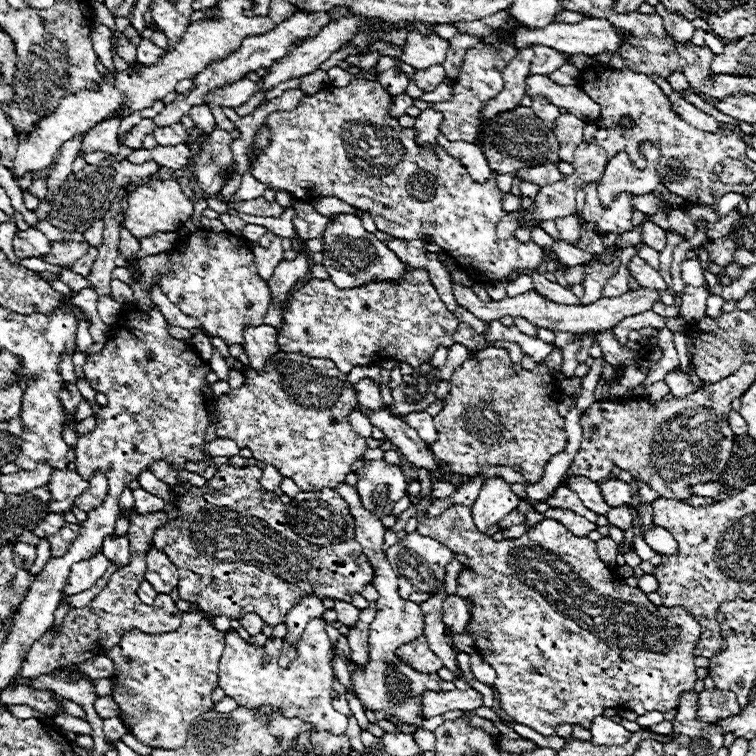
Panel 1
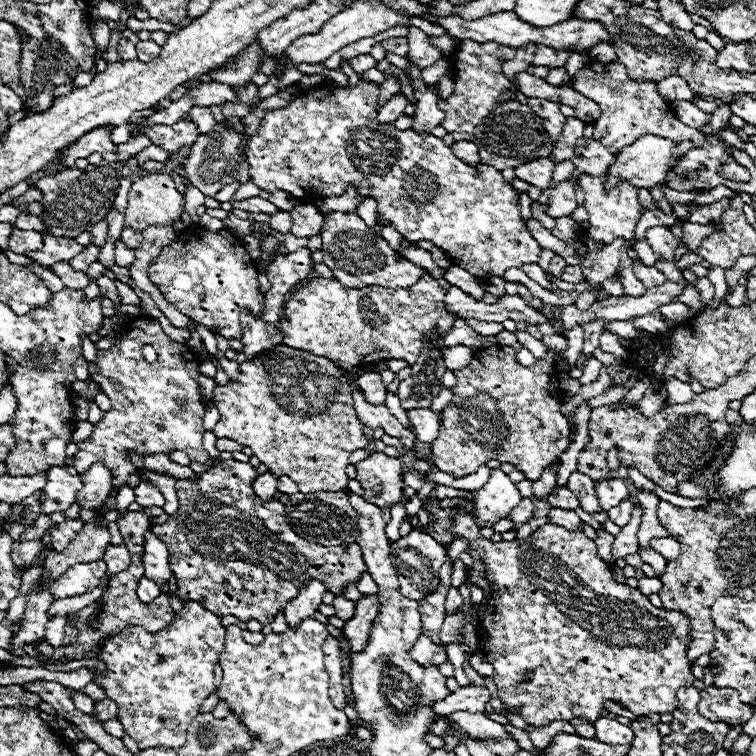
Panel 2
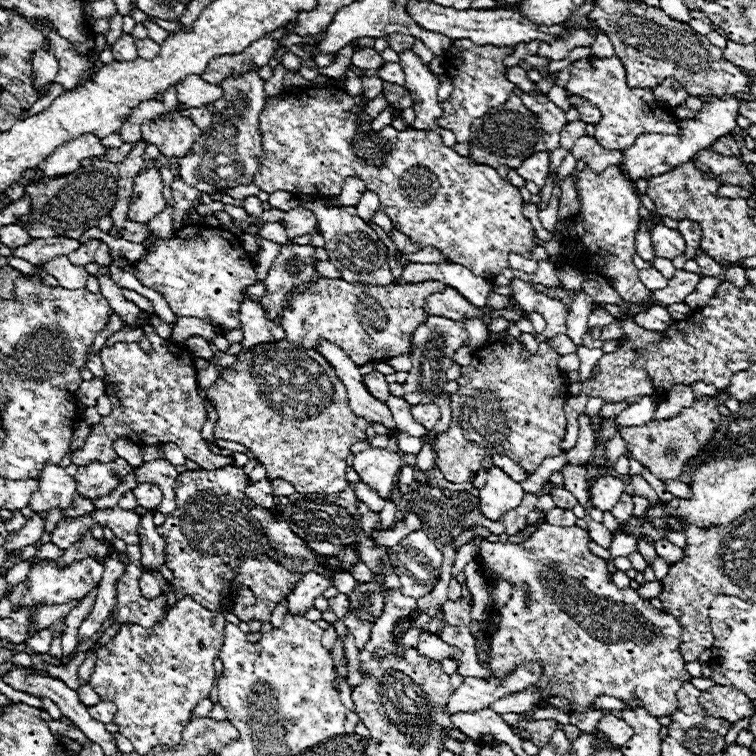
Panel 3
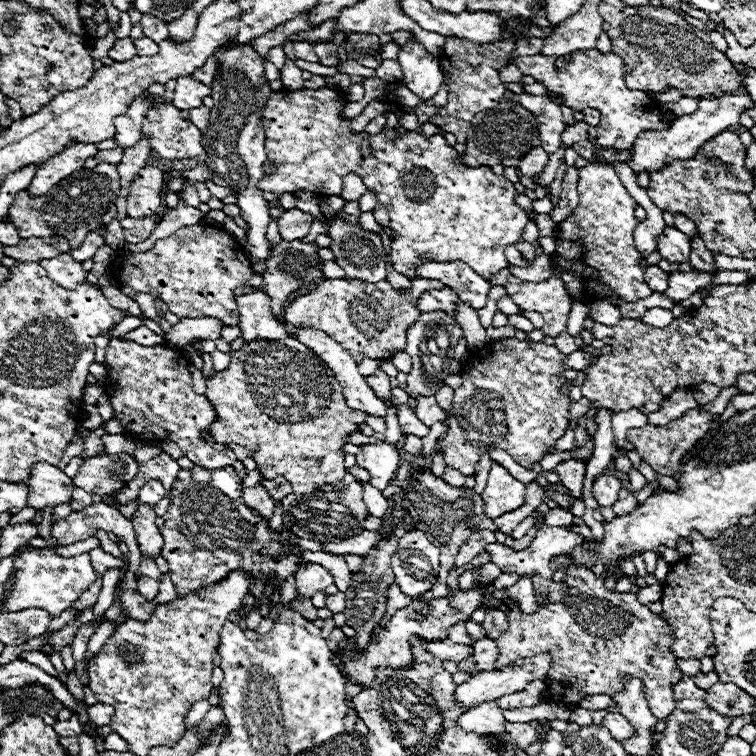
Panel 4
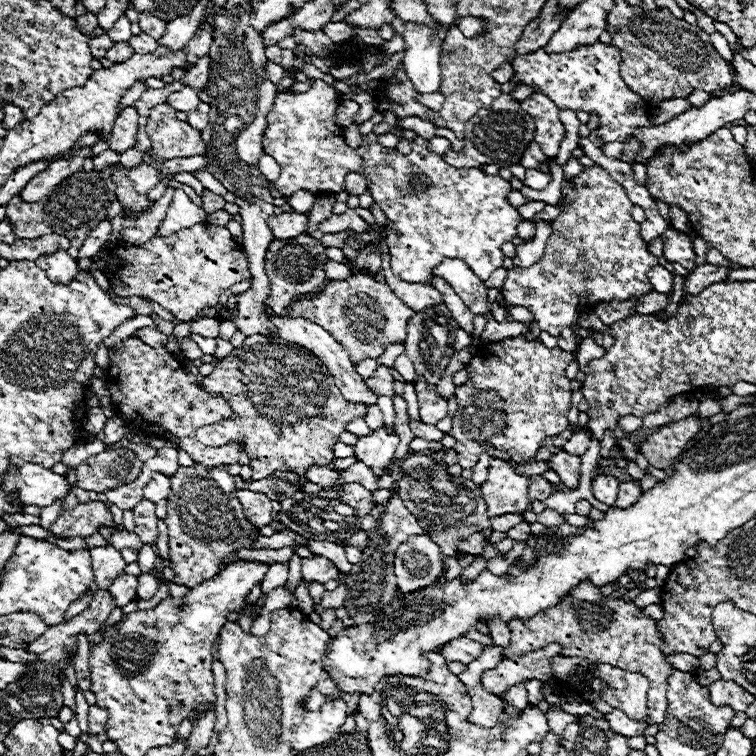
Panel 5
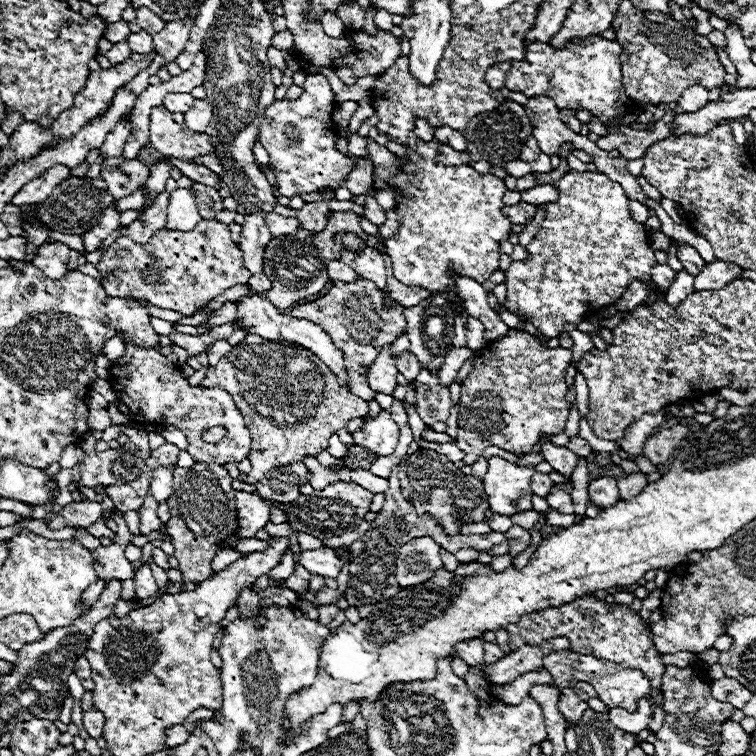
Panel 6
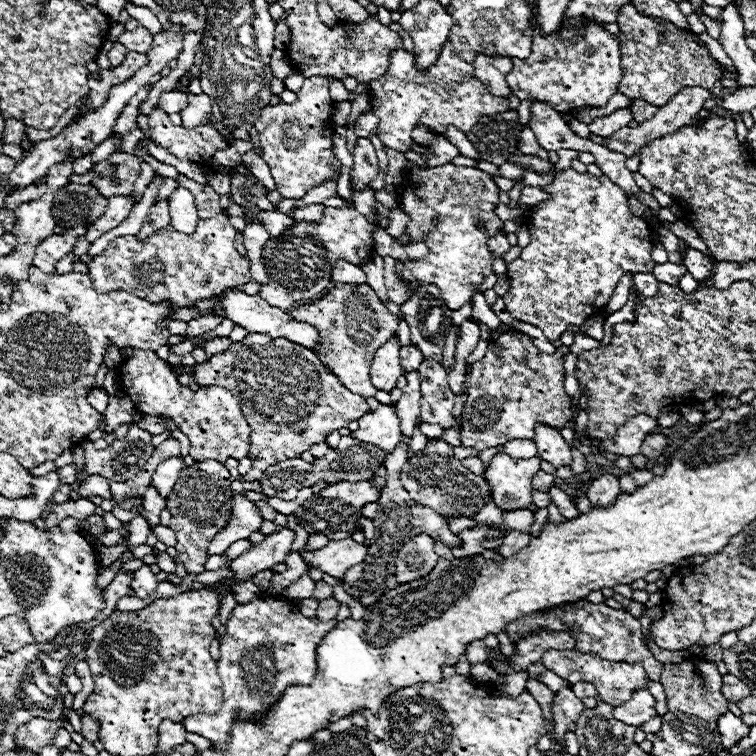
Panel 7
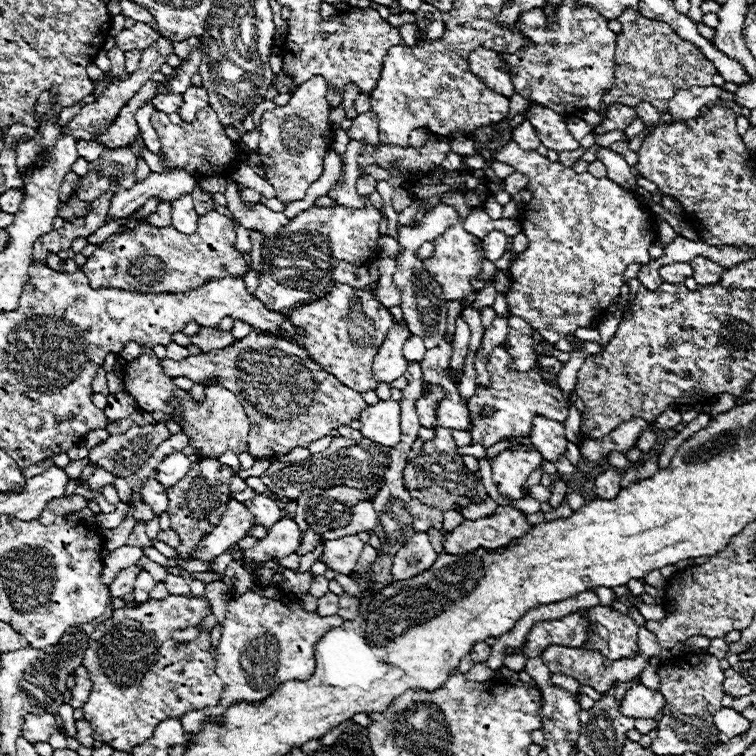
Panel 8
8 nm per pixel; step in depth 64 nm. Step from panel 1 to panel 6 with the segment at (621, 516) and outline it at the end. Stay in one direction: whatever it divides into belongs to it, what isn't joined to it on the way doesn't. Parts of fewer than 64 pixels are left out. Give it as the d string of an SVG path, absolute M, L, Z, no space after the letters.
M634 472L626 478L618 480L618 488L620 488L620 500L630 500L632 496L640 494L642 488L648 484L648 474L644 472Z

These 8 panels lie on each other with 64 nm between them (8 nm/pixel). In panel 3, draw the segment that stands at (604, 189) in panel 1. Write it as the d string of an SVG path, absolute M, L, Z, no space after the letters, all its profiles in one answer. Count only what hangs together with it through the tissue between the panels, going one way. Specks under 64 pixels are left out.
M726 98L716 102L704 102L702 110L696 114L694 120L678 120L680 134L668 136L668 134L644 134L638 136L636 142L624 150L624 162L620 168L632 176L632 180L638 178L652 178L660 176L664 172L670 172L674 166L688 162L696 152L708 148L714 140L718 140L724 134L730 134L736 128L736 116L738 116L740 98Z

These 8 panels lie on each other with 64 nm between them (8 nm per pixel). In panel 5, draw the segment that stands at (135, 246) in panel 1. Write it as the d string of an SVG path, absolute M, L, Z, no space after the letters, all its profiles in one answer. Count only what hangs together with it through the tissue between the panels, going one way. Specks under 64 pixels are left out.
M166 188L162 198L156 200L154 206L150 210L146 210L140 218L124 220L124 224L120 228L120 238L138 246L138 244L148 242L152 236L156 236L162 220L166 218L168 206L172 202L172 192L174 192L174 188Z

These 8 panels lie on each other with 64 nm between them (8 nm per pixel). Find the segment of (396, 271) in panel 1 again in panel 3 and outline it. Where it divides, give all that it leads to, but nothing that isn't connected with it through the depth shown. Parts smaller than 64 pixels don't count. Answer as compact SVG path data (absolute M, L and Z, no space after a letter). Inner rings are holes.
M298 196L298 204L302 208L312 210L314 216L318 218L320 234L326 238L324 248L330 252L330 262L340 270L342 280L352 284L364 282L364 284L376 284L376 286L392 284L388 248L358 214L348 214L346 208L324 208L324 202L316 200L314 196ZM406 264L402 270L402 284L416 284L422 280L440 280L450 288L456 288L470 304L486 306L486 298L492 292L492 284L472 274L462 264Z

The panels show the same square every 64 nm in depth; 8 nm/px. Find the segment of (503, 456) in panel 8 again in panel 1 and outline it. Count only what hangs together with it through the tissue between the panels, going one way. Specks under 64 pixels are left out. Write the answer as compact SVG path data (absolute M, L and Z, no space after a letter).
M498 476L488 478L478 494L478 500L472 504L470 512L474 524L480 532L496 526L506 514L510 514L518 506L520 498L512 492L510 484Z

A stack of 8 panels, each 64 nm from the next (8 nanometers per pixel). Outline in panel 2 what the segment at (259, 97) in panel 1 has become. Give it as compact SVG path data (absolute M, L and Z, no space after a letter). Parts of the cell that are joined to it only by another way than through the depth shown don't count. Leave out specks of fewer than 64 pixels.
M281 76L270 77L269 81L265 85L259 87L259 96L260 98L262 98L262 100L264 98L268 98L272 95L275 95L279 91L277 85L279 84L280 79Z

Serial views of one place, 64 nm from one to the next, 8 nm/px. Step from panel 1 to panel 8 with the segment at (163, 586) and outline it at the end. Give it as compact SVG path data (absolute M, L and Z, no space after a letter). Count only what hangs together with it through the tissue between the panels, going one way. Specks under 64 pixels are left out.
M152 472L152 474L144 480L144 486L142 486L140 494L142 494L142 500L152 506L152 510L154 510L156 516L168 510L168 496L166 496L164 486L162 486L162 484L158 482L158 478L156 478L156 472Z

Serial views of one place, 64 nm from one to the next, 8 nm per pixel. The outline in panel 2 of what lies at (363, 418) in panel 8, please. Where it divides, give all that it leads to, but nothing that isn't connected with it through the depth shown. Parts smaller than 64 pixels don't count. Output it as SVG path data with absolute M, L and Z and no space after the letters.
M372 452L366 460L356 464L356 480L366 490L366 500L378 508L392 506L404 496L402 462L384 452Z

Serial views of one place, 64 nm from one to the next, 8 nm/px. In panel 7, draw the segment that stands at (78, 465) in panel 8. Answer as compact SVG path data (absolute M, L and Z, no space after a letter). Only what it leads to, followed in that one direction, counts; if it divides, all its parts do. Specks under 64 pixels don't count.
M72 463L62 468L58 468L57 472L60 476L62 484L73 484L76 481L78 468L74 463Z

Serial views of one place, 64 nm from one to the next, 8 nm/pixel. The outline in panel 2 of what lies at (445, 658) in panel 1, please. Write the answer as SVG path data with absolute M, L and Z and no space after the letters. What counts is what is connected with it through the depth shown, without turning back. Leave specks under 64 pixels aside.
M450 556L446 558L442 572L440 572L440 584L438 588L424 600L420 600L420 614L422 614L422 628L424 634L430 636L434 642L440 642L438 634L444 622L444 602L446 602L446 594L450 588L450 572L452 572L452 560Z

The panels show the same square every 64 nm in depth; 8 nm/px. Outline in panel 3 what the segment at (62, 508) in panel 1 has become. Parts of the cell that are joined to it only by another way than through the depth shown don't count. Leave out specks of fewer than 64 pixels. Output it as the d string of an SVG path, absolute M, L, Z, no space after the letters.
M44 464L38 474L38 490L30 498L34 512L46 512L50 508L68 508L76 494L76 480L66 474L64 468Z

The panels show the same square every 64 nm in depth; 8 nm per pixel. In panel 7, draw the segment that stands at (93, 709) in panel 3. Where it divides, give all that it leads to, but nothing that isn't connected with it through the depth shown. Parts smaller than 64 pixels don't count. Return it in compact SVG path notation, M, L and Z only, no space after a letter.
M88 714L82 716L82 736L84 736L84 740L90 740L90 742L98 740L98 722L94 718L90 718Z

